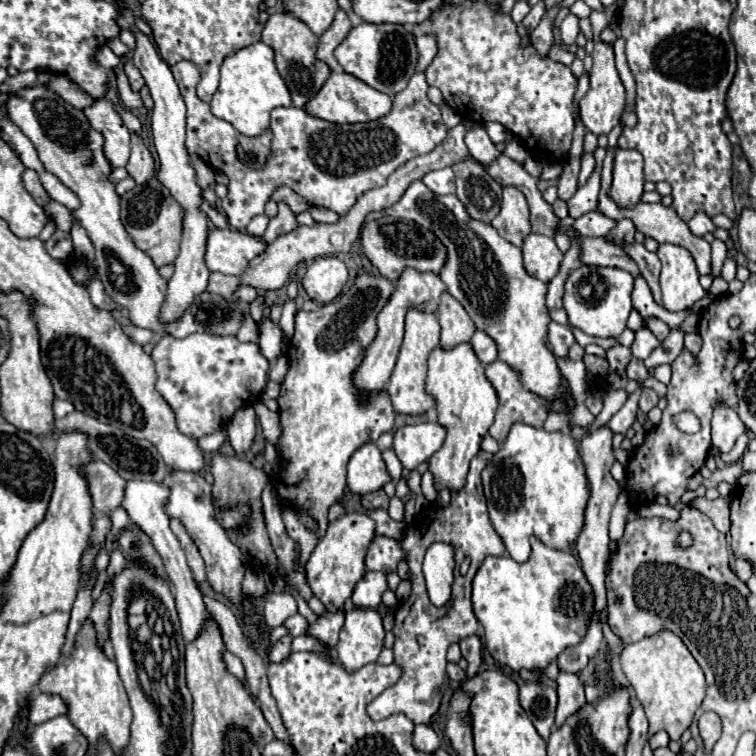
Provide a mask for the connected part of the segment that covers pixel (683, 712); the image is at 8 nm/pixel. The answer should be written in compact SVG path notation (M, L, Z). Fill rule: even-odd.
M660 631L638 643L626 645L620 653L620 667L646 711L650 721L648 735L652 737L656 731L666 731L670 739L678 741L680 735L690 727L706 693L704 673L682 639L672 631Z

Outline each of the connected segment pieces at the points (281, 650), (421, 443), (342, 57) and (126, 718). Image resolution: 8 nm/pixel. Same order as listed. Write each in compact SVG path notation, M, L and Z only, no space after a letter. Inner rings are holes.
M286 635L286 637L282 637L282 639L280 639L280 643L276 643L276 645L274 645L272 653L268 655L272 663L276 663L276 661L282 661L282 659L286 659L286 657L292 653L292 639L294 639L294 637Z
M438 421L404 425L396 429L392 449L406 469L416 469L442 447L444 437L446 431Z
M364 21L352 27L344 43L336 47L334 55L346 73L358 77L366 85L390 97L394 97L398 91L402 91L408 85L408 79L414 75L416 59L418 59L414 35L406 25L390 25L390 23L374 25Z
M90 621L84 623L82 631L76 639L76 649L64 661L60 661L52 671L48 671L40 679L40 691L56 691L64 703L68 703L68 717L76 725L76 729L88 739L88 755L96 751L96 743L104 739L114 755L116 751L124 751L128 747L132 711L128 707L128 695L124 691L122 679L118 675L116 663L108 661L104 651L96 645L94 627Z

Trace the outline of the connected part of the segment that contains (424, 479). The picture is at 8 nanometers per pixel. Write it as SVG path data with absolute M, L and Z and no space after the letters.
M427 470L421 477L421 489L429 502L434 502L438 497L438 492L434 486L434 478L432 473Z

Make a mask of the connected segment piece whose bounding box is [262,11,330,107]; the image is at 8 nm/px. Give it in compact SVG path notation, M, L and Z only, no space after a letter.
M282 11L282 13L272 13L270 19L266 21L262 31L262 41L274 49L276 69L290 89L294 107L302 107L310 97L318 93L318 89L324 85L324 81L330 75L330 69L324 63L320 63L314 55L318 37L312 31L308 31L308 27L300 23L300 19L288 15L288 11Z

